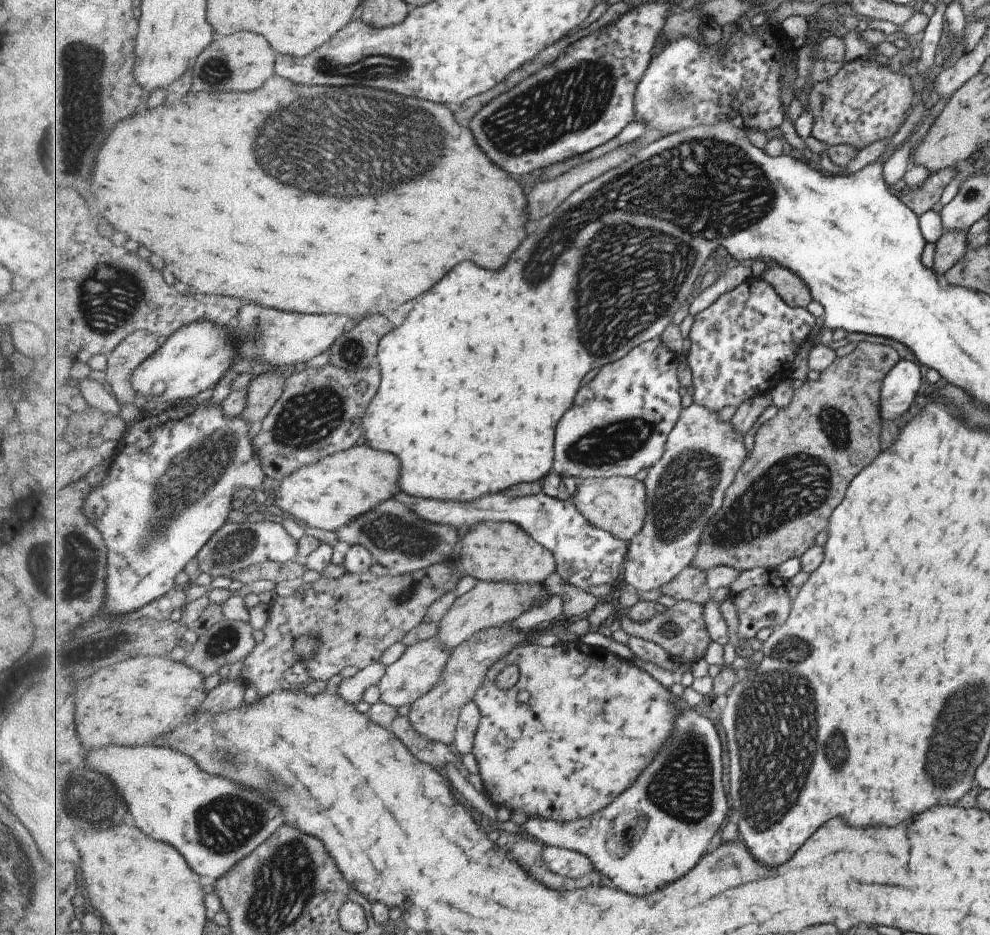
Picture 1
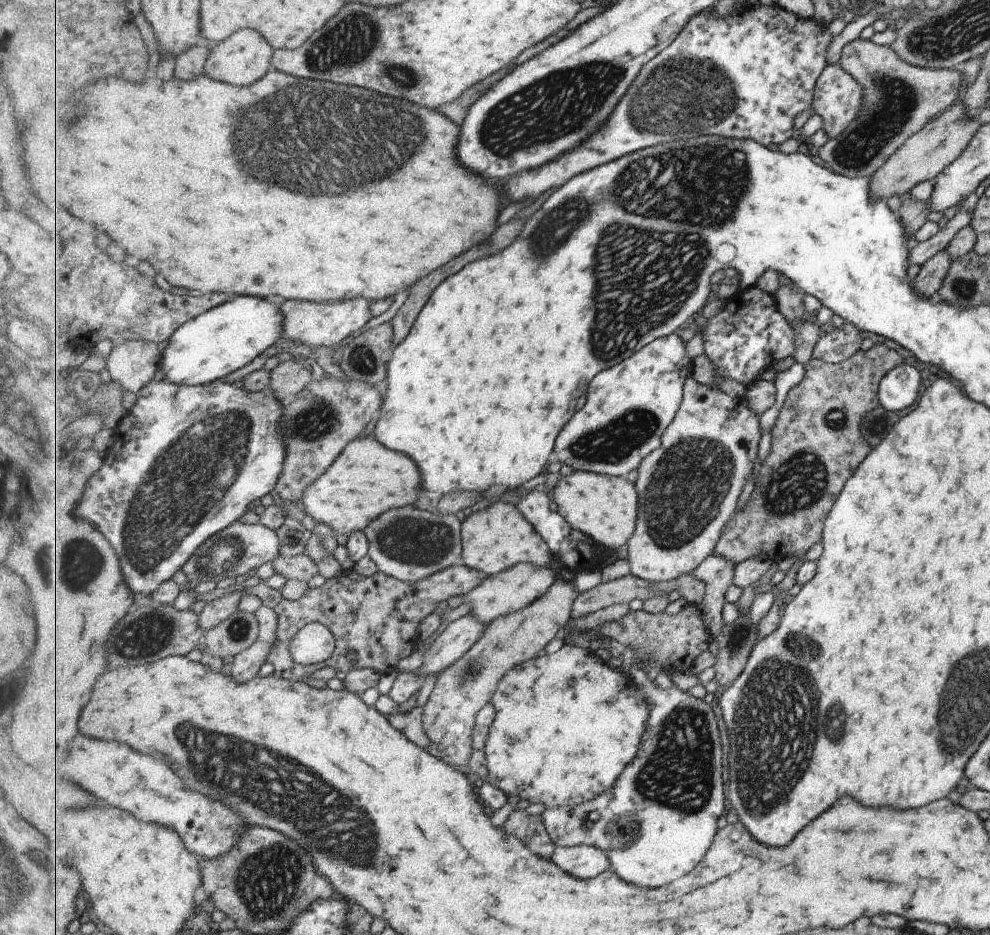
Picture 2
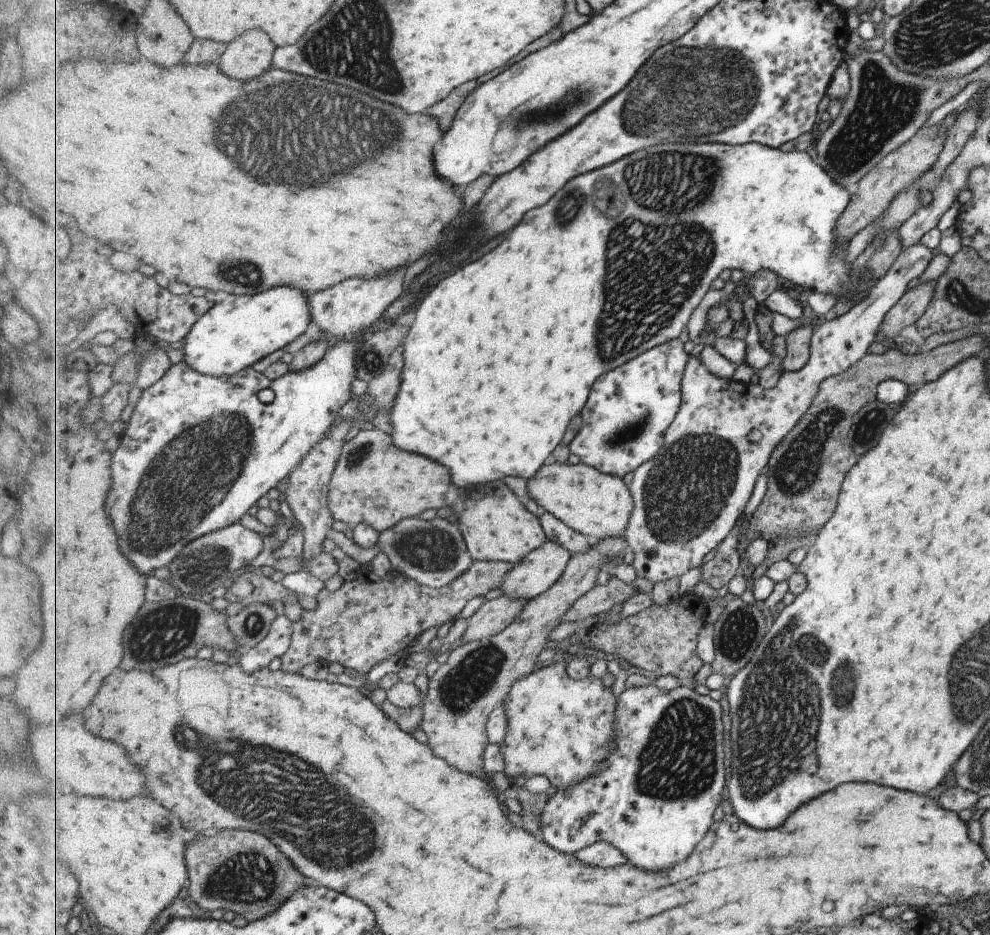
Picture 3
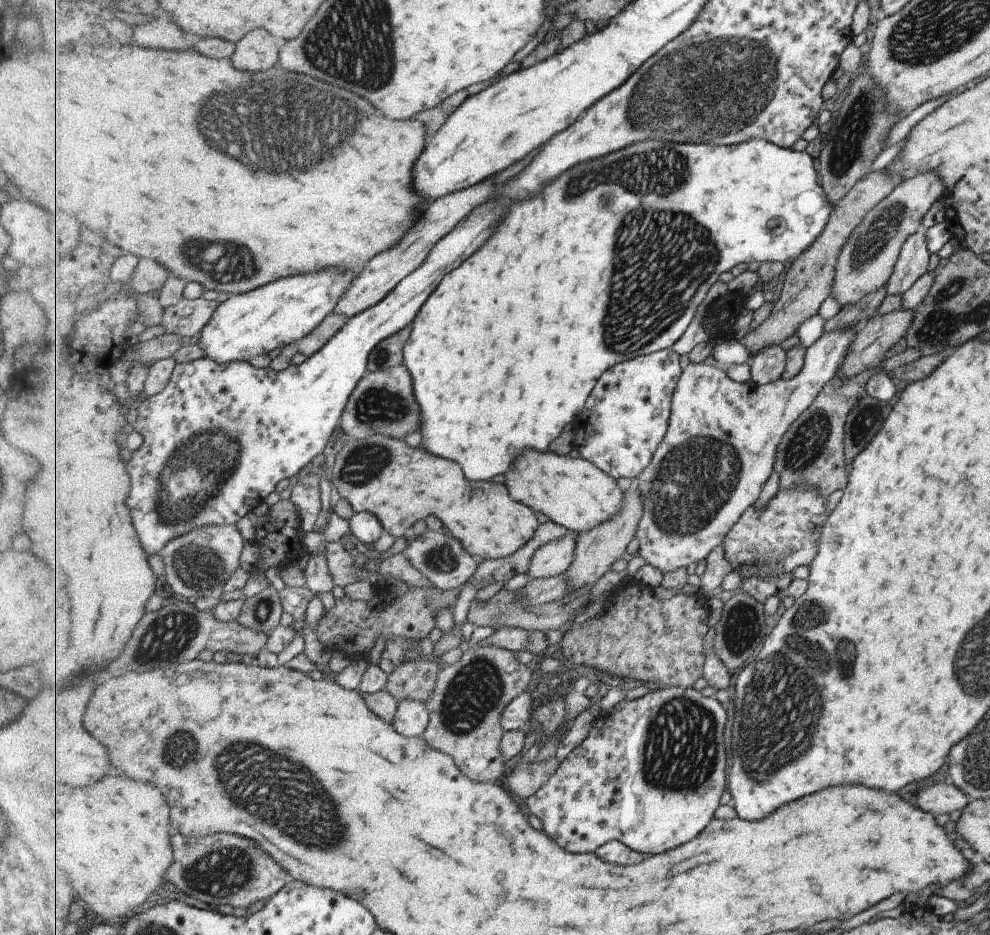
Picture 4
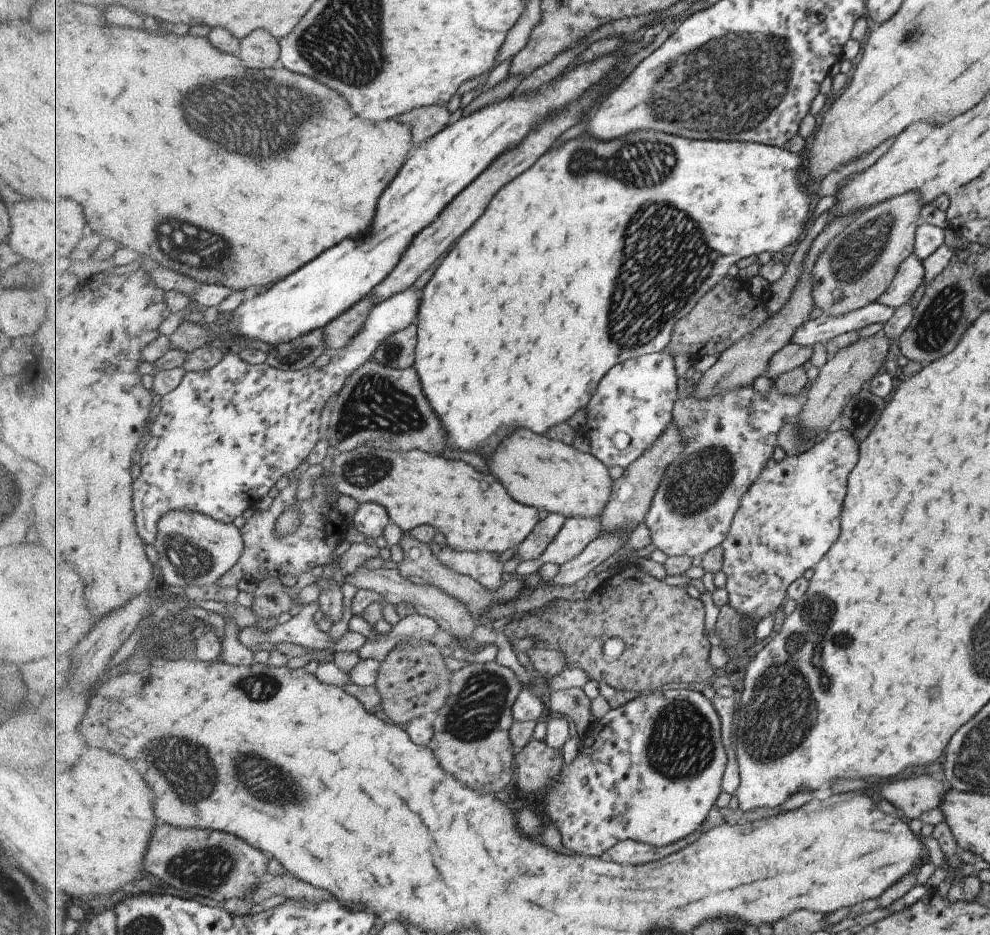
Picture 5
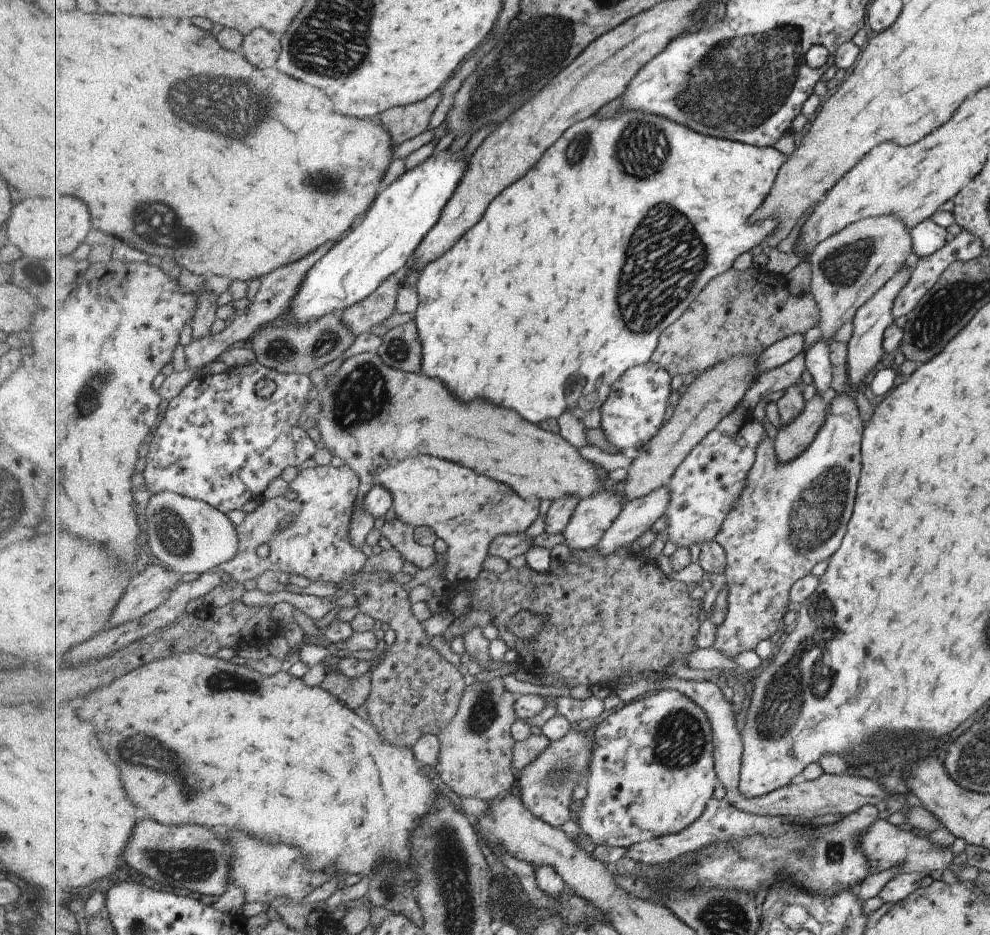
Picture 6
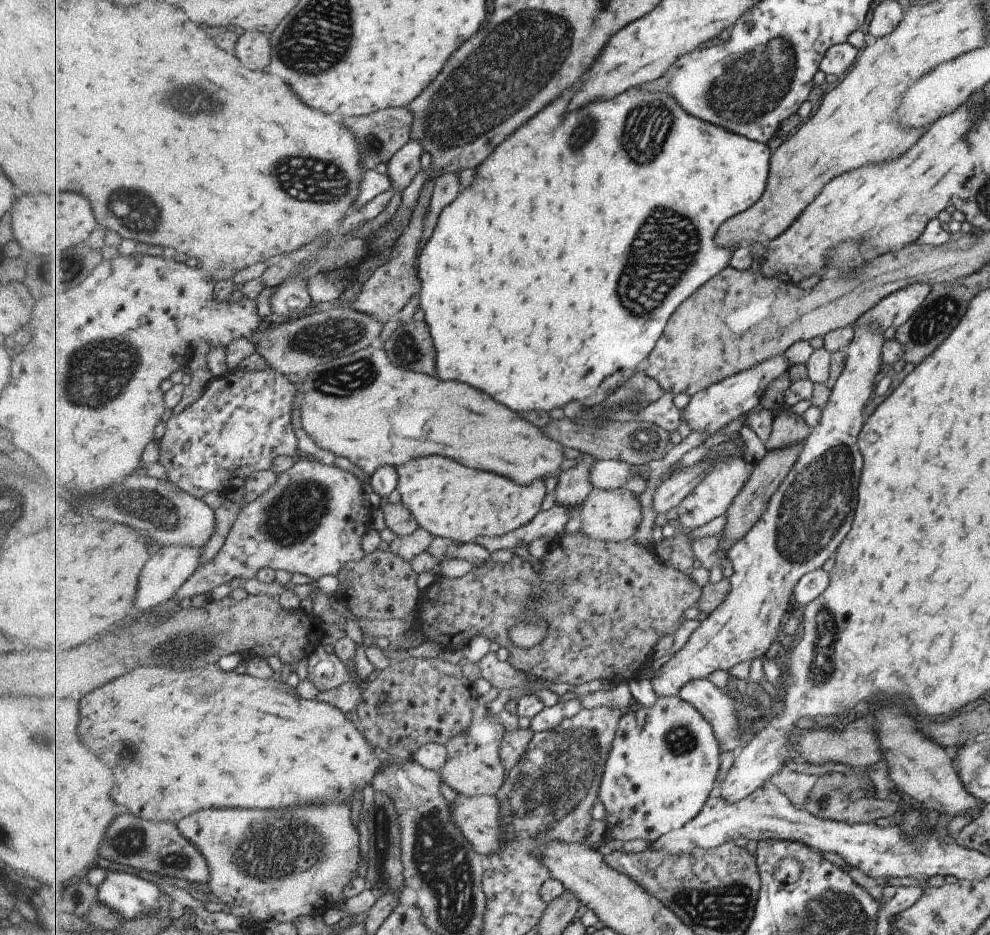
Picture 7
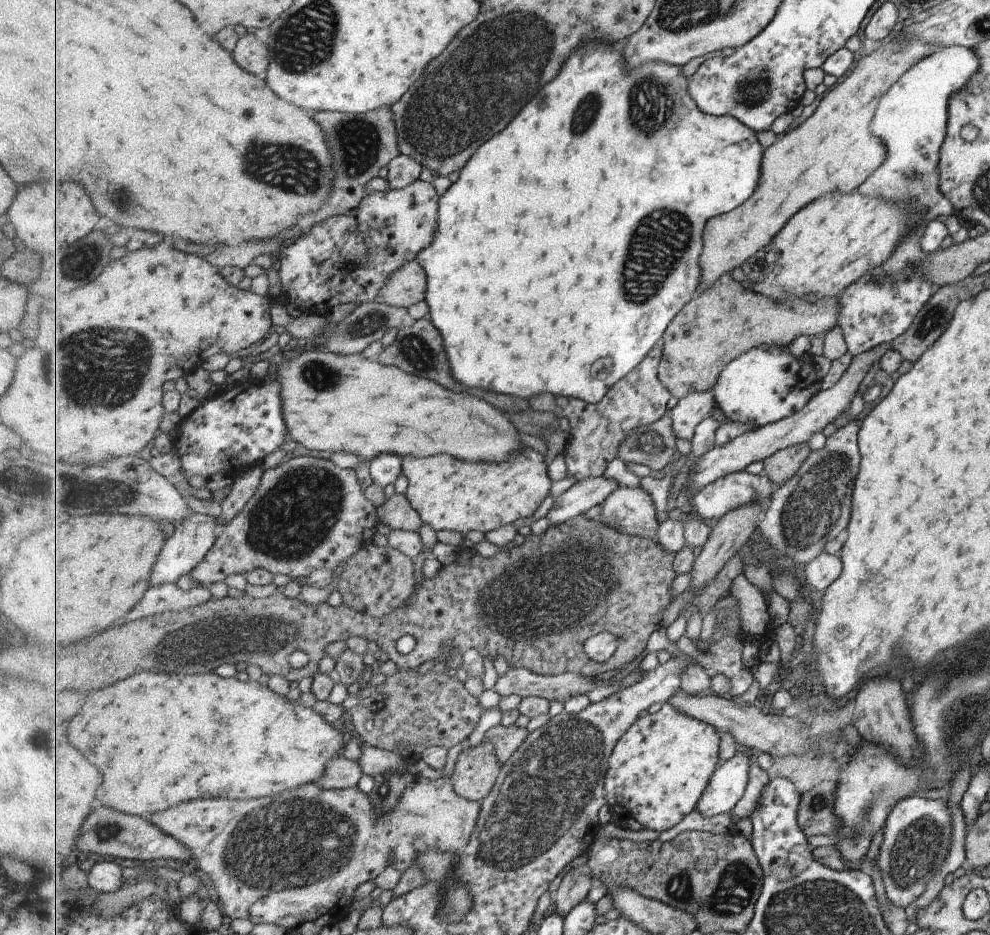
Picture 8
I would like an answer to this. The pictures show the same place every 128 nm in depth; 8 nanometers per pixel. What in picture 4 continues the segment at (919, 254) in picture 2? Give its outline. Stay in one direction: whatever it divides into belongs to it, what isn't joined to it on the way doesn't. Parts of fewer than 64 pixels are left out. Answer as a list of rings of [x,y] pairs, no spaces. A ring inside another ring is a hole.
[[[857,325],[845,331],[823,333],[808,348],[803,370],[788,381],[781,378],[764,385],[753,380],[735,382],[727,375],[724,366],[710,360],[686,366],[673,397],[668,434],[656,450],[651,464],[637,478],[637,489],[644,496],[644,517],[636,538],[640,544],[638,554],[645,558],[647,564],[661,572],[671,572],[705,560],[714,548],[724,544],[735,523],[759,500],[765,482],[775,471],[776,456],[784,436],[833,378],[856,330]]]

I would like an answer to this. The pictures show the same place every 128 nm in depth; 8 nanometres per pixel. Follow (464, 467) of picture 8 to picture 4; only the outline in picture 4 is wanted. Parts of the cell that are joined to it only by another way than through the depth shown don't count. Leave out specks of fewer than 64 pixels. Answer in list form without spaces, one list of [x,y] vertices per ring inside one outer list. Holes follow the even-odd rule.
[[[369,435],[369,438],[347,440],[336,455],[331,478],[340,496],[349,502],[354,513],[376,514],[389,534],[405,537],[410,534],[415,522],[433,514],[441,520],[444,529],[460,540],[473,556],[485,560],[514,555],[531,542],[536,530],[540,528],[537,514],[531,507],[514,499],[505,484],[471,482],[457,462],[439,458],[427,450],[411,448],[405,442],[391,440],[387,436]]]

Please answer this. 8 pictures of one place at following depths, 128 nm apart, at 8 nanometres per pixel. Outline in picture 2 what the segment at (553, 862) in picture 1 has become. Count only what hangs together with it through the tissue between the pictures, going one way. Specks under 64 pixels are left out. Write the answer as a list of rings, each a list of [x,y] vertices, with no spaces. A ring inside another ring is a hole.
[[[591,845],[558,847],[551,859],[553,862],[557,862],[563,870],[569,870],[569,874],[573,874],[577,878],[599,876],[612,866],[612,860],[606,850]]]

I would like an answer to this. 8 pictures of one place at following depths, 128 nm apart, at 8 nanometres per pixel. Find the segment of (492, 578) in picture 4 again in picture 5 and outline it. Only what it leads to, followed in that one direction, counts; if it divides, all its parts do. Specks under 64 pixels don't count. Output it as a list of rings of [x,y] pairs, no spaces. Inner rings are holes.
[[[549,513],[544,520],[540,520],[540,525],[529,534],[529,538],[515,550],[512,558],[520,564],[523,561],[538,559],[547,546],[557,538],[562,532],[563,526],[568,518],[563,514]]]

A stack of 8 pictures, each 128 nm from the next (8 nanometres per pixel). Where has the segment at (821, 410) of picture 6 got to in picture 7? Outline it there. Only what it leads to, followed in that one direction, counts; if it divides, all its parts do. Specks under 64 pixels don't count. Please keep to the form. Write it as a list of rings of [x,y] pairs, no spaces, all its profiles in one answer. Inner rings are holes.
[[[803,445],[781,449],[780,451],[767,452],[763,460],[752,469],[751,476],[747,484],[737,493],[736,500],[729,507],[726,514],[726,525],[720,534],[720,549],[725,556],[730,548],[733,548],[740,540],[743,540],[747,533],[764,517],[765,511],[768,510],[772,498],[779,491],[779,487],[787,478],[791,467],[797,462],[798,454],[801,452]]]

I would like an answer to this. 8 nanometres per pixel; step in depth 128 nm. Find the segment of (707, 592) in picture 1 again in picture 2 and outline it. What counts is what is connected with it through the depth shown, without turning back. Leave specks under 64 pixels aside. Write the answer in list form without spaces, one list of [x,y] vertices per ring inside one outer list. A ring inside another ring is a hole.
[[[628,574],[624,577],[601,583],[596,587],[581,593],[579,598],[575,601],[572,616],[575,619],[583,618],[583,616],[589,616],[589,614],[593,614],[593,612],[597,612],[597,610],[601,610],[601,608],[607,608],[607,606],[611,606],[611,604],[617,604],[617,602],[633,602],[635,598],[646,601],[657,595],[668,594],[671,590],[679,590],[679,595],[685,599],[688,604],[697,604],[699,606],[703,602],[706,593],[706,586],[703,581],[693,577],[692,574],[684,575],[673,581],[660,583],[646,581],[645,579],[639,579]]]

